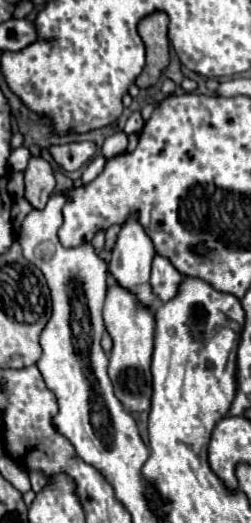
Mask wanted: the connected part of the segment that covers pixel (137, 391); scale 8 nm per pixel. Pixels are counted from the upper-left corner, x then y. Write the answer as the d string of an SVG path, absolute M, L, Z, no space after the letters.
M119 283L107 289L103 307L103 319L109 335L113 337L113 349L109 355L109 377L115 387L117 399L129 411L147 411L151 397L151 353L153 353L153 329L155 317L139 299Z

